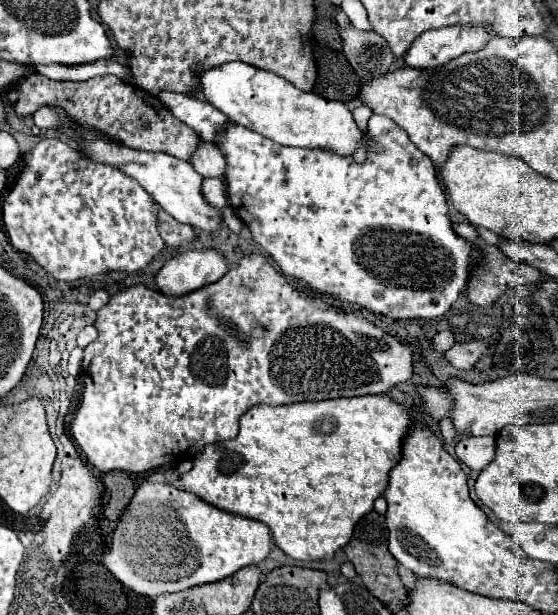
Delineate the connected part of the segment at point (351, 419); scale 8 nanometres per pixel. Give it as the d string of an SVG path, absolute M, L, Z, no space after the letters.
M375 394L375 396L361 396L361 398L337 398L337 400L325 400L325 402L305 402L305 404L287 404L287 406L257 406L245 412L239 424L239 434L235 440L227 440L225 444L209 444L209 448L203 448L193 460L193 468L187 474L181 474L183 488L191 494L201 496L205 502L239 514L253 520L259 520L269 526L275 544L291 558L295 560L325 560L333 558L339 548L349 544L355 524L373 510L373 504L377 498L381 498L389 486L389 472L395 464L401 462L401 444L409 436L411 426L411 412L405 404L395 402L389 394Z

